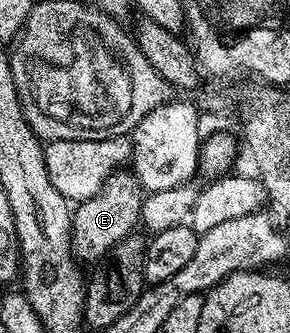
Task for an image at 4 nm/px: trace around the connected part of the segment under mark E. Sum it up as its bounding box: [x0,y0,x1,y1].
[70,171,144,263]

